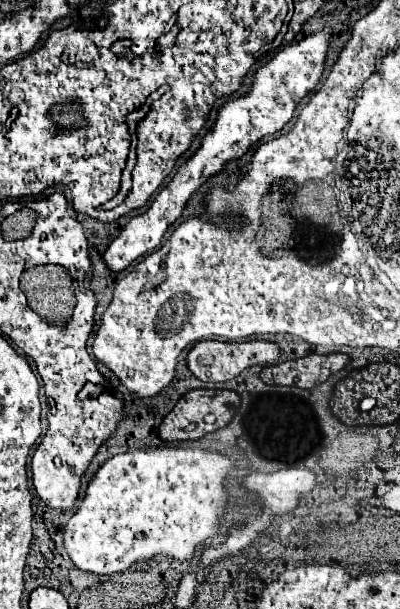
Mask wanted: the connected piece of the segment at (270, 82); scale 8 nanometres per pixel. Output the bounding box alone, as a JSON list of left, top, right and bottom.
[104,29,332,271]

